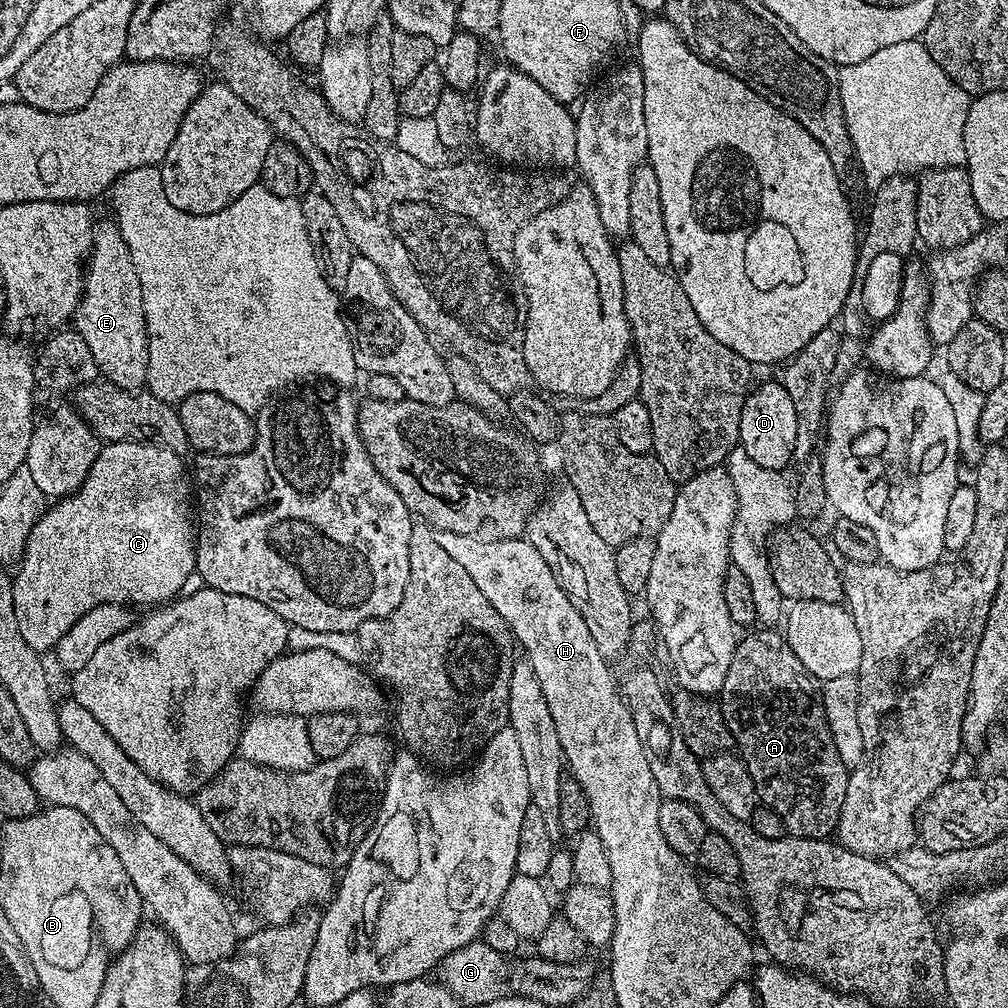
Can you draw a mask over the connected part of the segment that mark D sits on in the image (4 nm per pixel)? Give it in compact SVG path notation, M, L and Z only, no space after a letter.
M783 383L760 384L748 393L740 415L739 447L758 466L766 466L766 470L779 472L787 469L788 463L794 460L794 438L798 434L798 418L794 415L794 402L790 402L790 394L786 394Z

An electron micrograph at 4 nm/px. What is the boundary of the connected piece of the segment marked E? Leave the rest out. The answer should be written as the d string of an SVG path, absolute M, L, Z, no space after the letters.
M101 223L97 227L96 239L92 242L92 254L86 261L84 295L81 296L80 305L76 308L74 328L80 333L86 346L90 346L90 354L94 354L94 362L100 368L100 376L107 383L133 390L143 389L147 385L148 335L146 318L142 310L142 282L138 282L138 270L134 270L130 250L115 223Z

